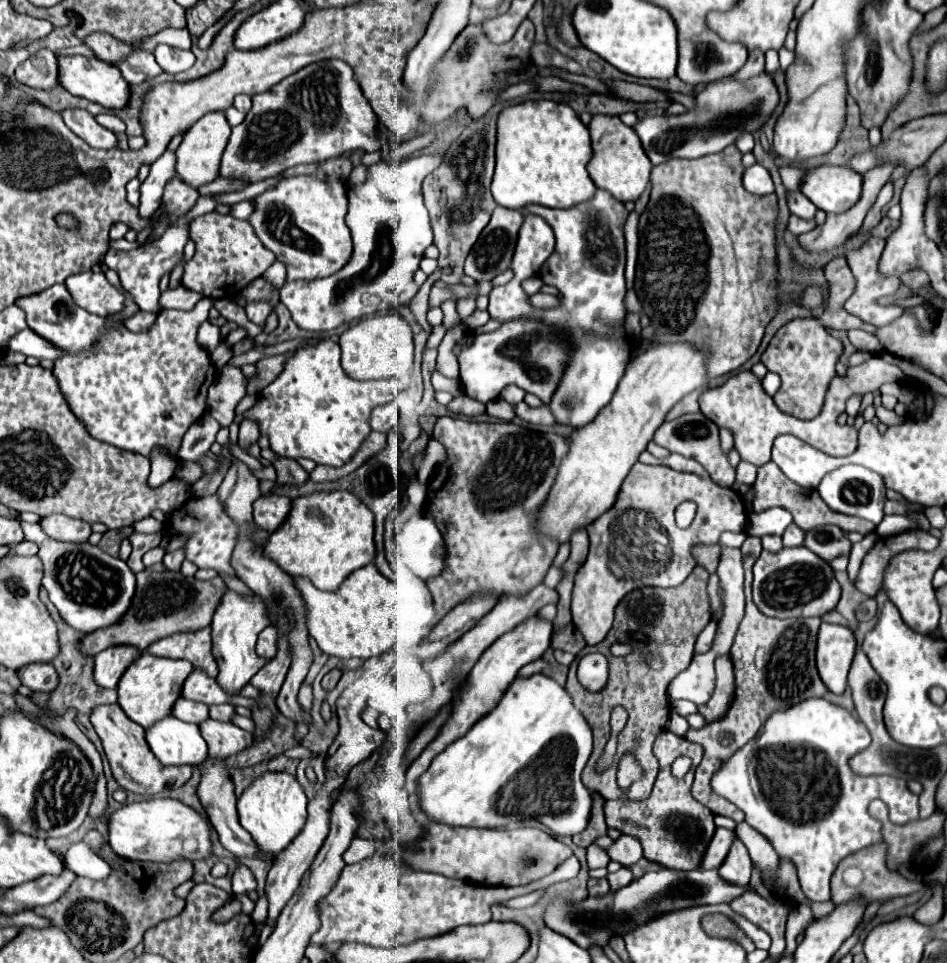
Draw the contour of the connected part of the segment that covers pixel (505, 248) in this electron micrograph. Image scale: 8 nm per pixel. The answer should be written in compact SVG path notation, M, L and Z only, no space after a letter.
M496 207L492 213L490 223L484 227L484 231L480 233L476 245L472 247L466 265L464 265L464 273L468 277L472 277L474 281L492 281L496 275L504 273L510 267L512 261L512 253L516 247L516 239L518 239L518 231L520 225L524 221L524 215L520 211L514 209L506 209L506 207Z

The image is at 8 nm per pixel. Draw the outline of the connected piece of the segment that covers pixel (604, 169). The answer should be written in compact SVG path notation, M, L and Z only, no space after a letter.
M594 115L588 129L592 137L592 159L588 161L586 167L590 179L596 183L596 187L610 191L622 203L636 201L646 189L652 171L652 163L646 157L638 135L634 133L632 127L624 125L620 117L612 115Z

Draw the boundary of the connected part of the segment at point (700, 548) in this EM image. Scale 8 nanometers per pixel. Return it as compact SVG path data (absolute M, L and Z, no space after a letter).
M694 545L692 547L692 557L708 573L716 571L716 565L718 565L718 549L716 549L716 545Z

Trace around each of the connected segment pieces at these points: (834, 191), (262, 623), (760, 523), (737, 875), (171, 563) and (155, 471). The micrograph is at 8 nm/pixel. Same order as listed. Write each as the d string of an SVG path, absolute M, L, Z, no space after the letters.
M818 165L806 171L800 191L826 213L844 213L860 199L862 175L850 167Z
M226 589L220 605L216 607L214 613L214 623L212 623L212 645L214 645L214 657L218 661L218 685L230 693L236 695L238 689L242 689L244 685L248 685L248 681L254 677L256 669L260 669L260 665L266 663L266 659L260 659L254 651L256 647L256 639L260 635L260 631L264 631L268 627L268 617L264 611L264 603L260 599L260 595L240 595L232 589Z
M766 509L762 513L750 513L746 533L764 537L764 535L782 535L784 529L792 523L792 515L786 509Z
M736 839L730 847L728 857L724 859L724 863L718 869L720 877L724 877L730 883L736 885L748 885L750 875L752 875L752 861L748 855L748 849L744 847L744 843L740 839Z
M176 549L176 551L170 551L164 555L164 565L168 569L174 569L174 567L180 567L180 563L184 561L184 549Z
M154 451L152 453L152 471L150 471L150 477L148 477L148 487L164 485L174 475L176 465L178 463L174 459L170 459L166 453Z

